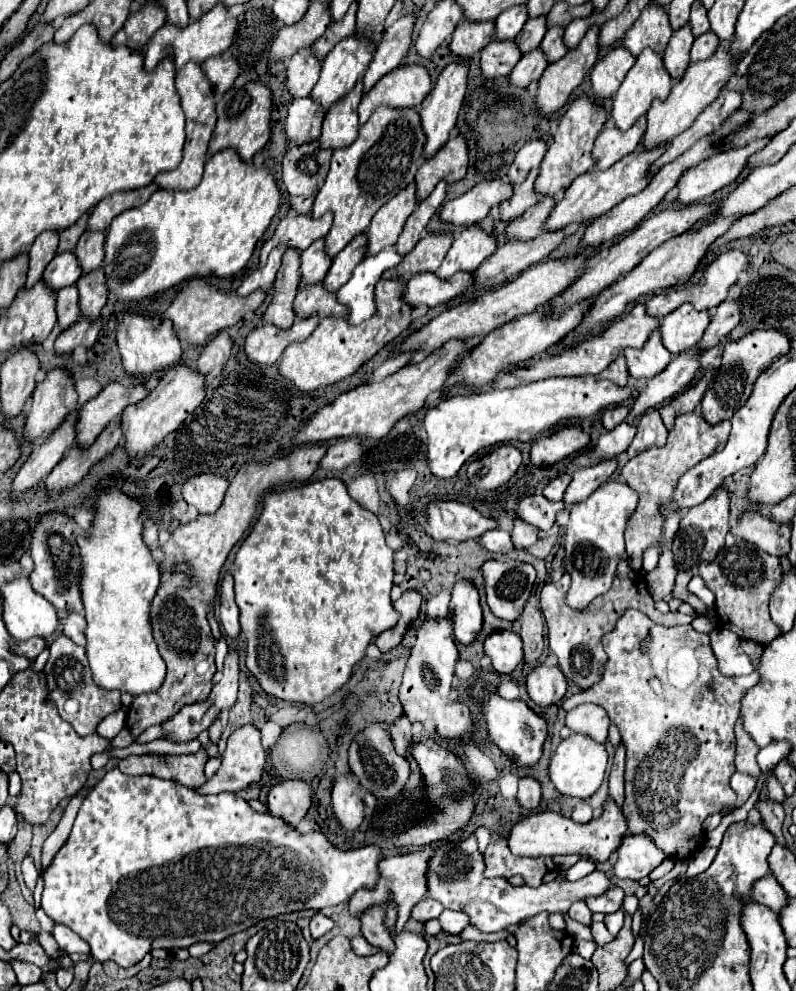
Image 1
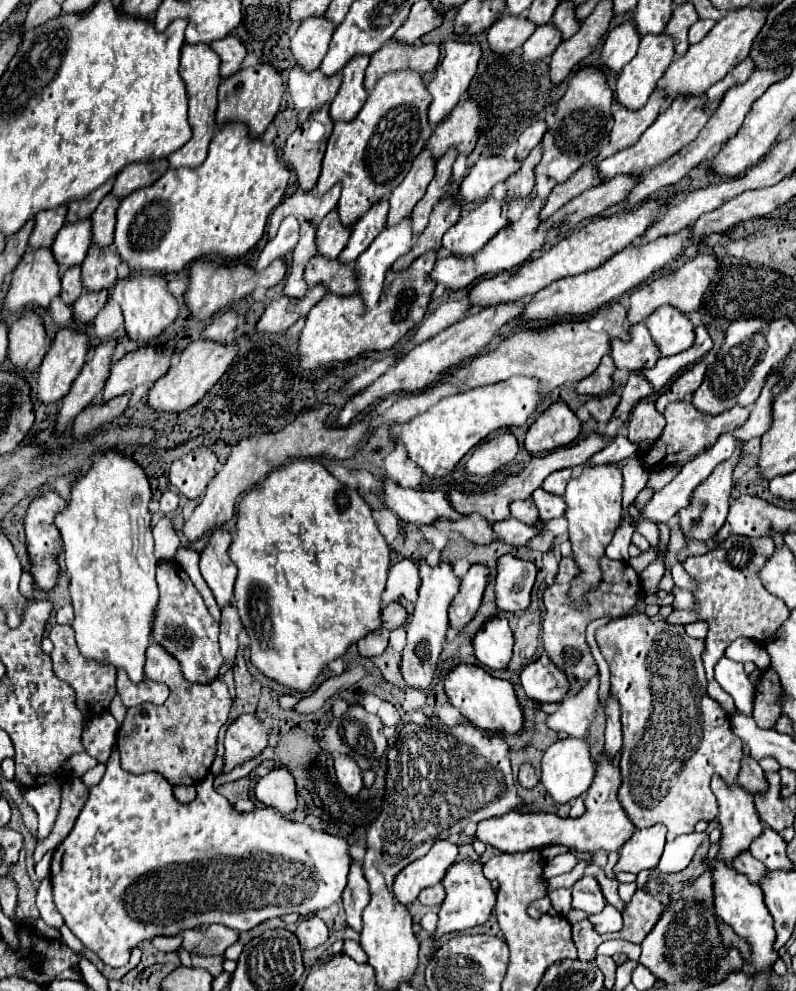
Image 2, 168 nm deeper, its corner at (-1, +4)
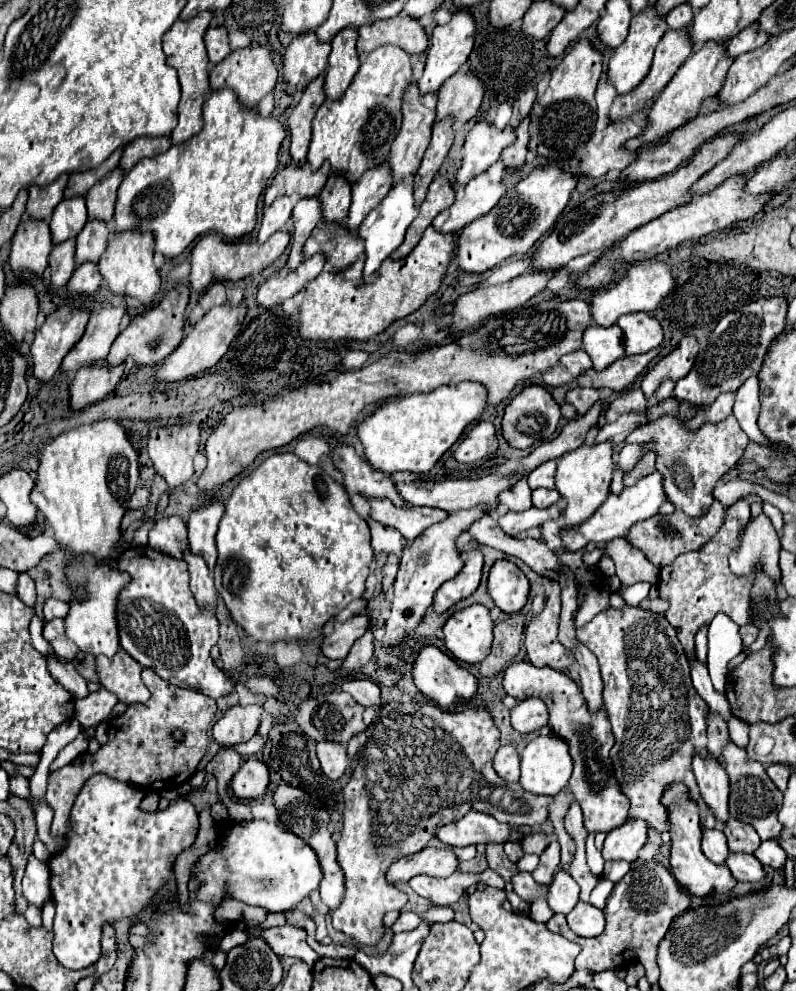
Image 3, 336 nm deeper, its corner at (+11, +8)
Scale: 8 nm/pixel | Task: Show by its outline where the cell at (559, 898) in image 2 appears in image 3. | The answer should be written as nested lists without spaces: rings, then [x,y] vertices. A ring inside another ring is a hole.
[[[519,872],[511,878],[511,884],[513,884],[513,890],[521,896],[521,900],[533,904],[535,900],[541,900],[547,896],[547,890],[549,886],[545,884],[539,884],[533,880],[531,872]]]

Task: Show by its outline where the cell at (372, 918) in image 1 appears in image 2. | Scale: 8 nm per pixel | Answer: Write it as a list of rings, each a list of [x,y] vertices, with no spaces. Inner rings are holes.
[[[357,860],[351,862],[349,882],[341,896],[341,902],[343,902],[343,910],[347,914],[347,924],[355,932],[361,932],[361,914],[363,914],[365,906],[369,904],[369,884],[367,884],[367,880],[363,876],[363,868],[359,866]]]

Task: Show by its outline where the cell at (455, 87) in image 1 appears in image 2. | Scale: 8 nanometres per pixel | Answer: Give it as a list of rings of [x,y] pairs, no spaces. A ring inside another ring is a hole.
[[[445,42],[445,58],[437,66],[437,78],[429,82],[433,102],[429,106],[429,124],[437,126],[459,102],[467,90],[471,78],[477,72],[481,58],[479,44],[469,42]]]

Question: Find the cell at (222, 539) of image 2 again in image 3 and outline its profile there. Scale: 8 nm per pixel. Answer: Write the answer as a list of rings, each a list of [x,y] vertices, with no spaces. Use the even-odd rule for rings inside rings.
[[[215,502],[207,508],[193,510],[193,514],[187,522],[191,552],[201,556],[211,570],[215,568],[215,562],[217,562],[215,532],[219,528],[221,516],[223,516],[223,502]]]

